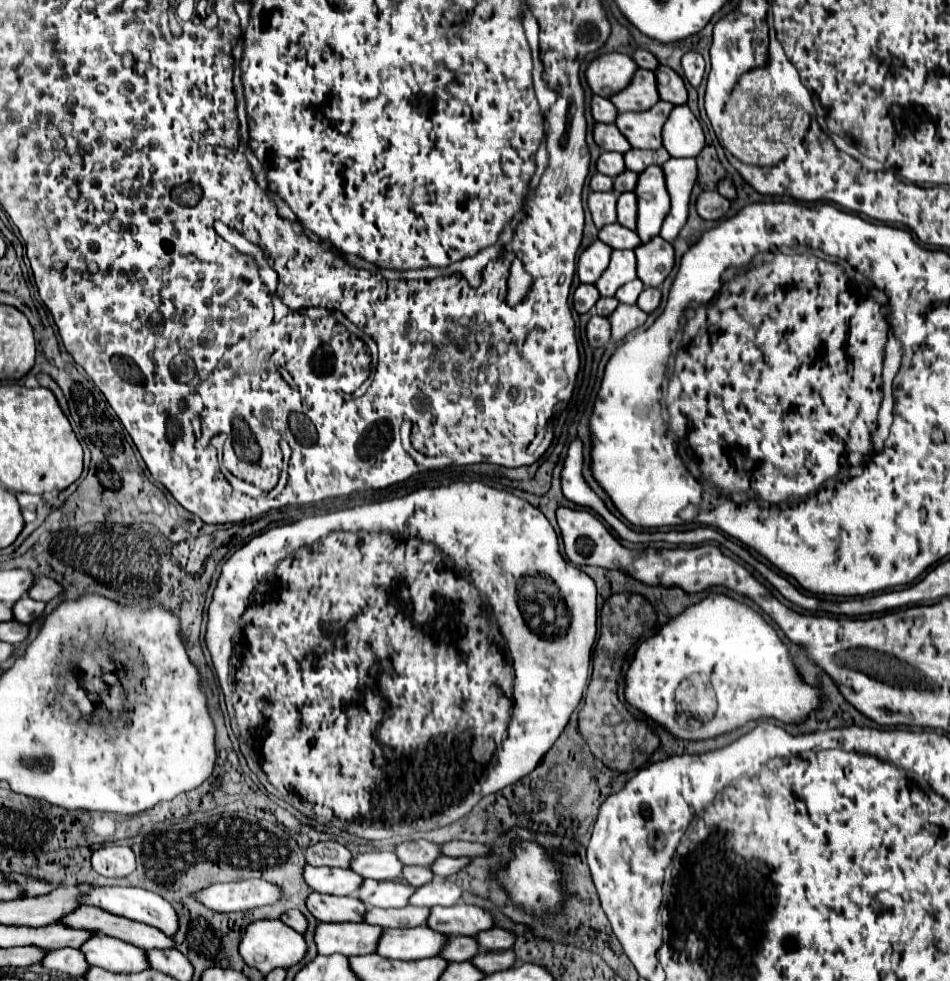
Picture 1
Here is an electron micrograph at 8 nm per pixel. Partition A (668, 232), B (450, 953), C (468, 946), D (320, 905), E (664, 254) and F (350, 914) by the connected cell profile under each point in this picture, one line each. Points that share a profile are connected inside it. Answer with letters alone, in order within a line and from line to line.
A
B C
D F
E

